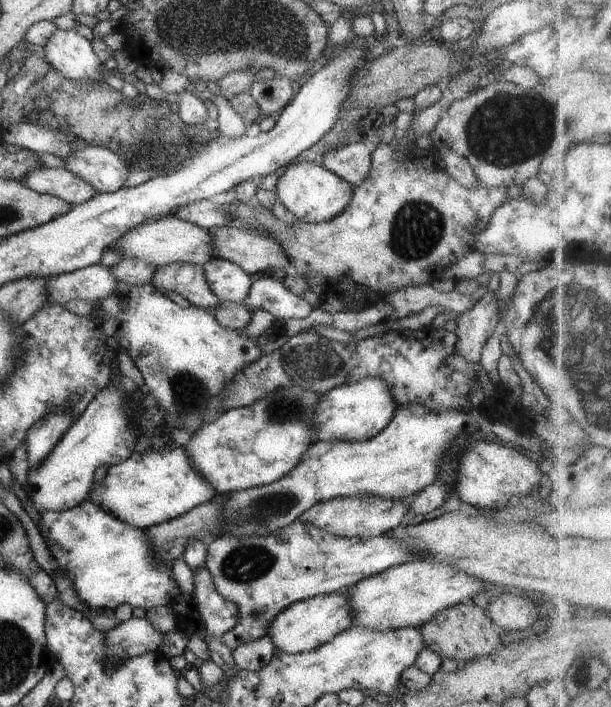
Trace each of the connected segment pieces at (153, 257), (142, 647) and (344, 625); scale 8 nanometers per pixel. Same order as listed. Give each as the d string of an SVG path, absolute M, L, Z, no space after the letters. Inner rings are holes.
M166 216L166 218L152 220L152 222L144 222L142 226L128 230L128 234L124 234L117 243L110 247L116 248L122 254L122 259L138 258L138 260L144 260L158 267L173 263L204 266L212 258L216 258L212 234L176 216Z
M132 617L120 622L104 633L104 640L108 642L108 664L114 666L114 662L120 664L124 658L156 652L162 648L160 644L164 642L164 636L166 634L156 630L146 618Z
M344 592L319 595L304 601L294 602L286 610L282 610L276 620L272 620L267 636L272 638L277 650L284 650L289 654L297 654L316 650L336 638L336 634L348 630L354 625L354 610L348 602L348 594Z

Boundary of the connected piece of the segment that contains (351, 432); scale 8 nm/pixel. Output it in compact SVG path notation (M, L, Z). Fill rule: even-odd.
M368 376L356 383L338 386L323 394L320 402L316 404L316 416L312 424L316 428L316 442L334 442L350 440L350 442L363 442L379 434L395 418L398 408L396 398L390 392L388 382Z

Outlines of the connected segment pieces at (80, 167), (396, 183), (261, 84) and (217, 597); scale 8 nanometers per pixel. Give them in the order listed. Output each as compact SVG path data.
M87 145L66 158L65 170L80 176L98 193L112 193L126 187L130 176L129 164L108 148Z
M388 143L376 144L376 150L371 153L371 168L368 177L362 182L358 187L354 187L354 192L352 194L352 200L342 214L338 214L335 218L330 221L324 221L320 223L299 223L295 221L293 224L286 224L282 220L278 220L276 216L272 216L269 210L262 208L257 202L251 201L246 204L246 202L230 202L224 208L224 212L228 214L230 218L230 224L228 227L242 228L242 230L260 230L270 234L272 238L276 238L284 250L286 250L286 256L290 258L292 271L299 275L312 272L313 274L318 274L324 276L329 281L339 280L342 276L350 276L354 283L360 284L361 286L370 288L374 290L377 294L382 294L386 296L388 293L398 292L402 288L410 288L410 286L420 286L420 284L428 284L430 281L435 281L442 278L442 272L446 270L446 266L454 264L456 260L462 260L464 257L468 256L470 252L476 251L476 238L486 230L492 218L492 214L496 211L497 207L500 207L502 203L506 202L508 199L508 194L506 188L488 188L488 186L483 186L480 180L477 180L476 186L466 187L456 182L454 178L450 178L446 172L443 172L442 168L426 167L426 166L415 166L414 162L409 159L400 160L396 156L396 149L389 145Z
M286 78L260 79L249 94L267 117L278 115L294 98L294 88Z
M205 565L200 566L198 572L194 572L193 578L196 590L194 590L192 601L196 604L198 612L200 612L200 622L202 626L204 626L204 632L206 632L205 642L209 650L209 660L214 662L216 666L220 666L223 674L229 673L229 681L230 678L238 672L238 669L233 660L233 651L224 644L224 634L232 630L232 628L238 624L239 612L234 604L216 592L216 588L213 586L212 576L210 576L210 572L206 570Z

